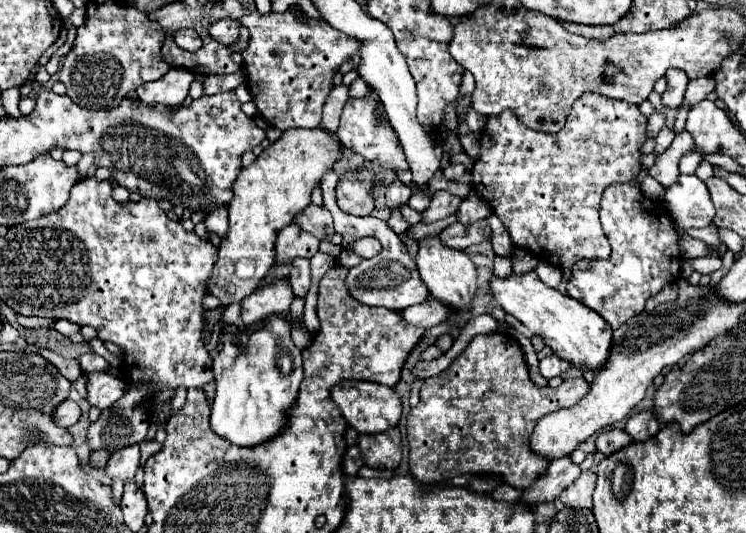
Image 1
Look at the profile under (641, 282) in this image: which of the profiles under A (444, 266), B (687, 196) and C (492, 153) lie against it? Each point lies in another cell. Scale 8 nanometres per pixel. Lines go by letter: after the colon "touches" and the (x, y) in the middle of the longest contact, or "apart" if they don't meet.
A: apart
B: touches (671, 216)
C: touches (602, 227)

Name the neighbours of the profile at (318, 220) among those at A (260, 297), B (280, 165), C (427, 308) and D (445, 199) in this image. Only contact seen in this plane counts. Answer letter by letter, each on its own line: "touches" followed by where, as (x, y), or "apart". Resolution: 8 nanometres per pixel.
A: apart
B: touches (301, 211)
C: apart
D: apart

